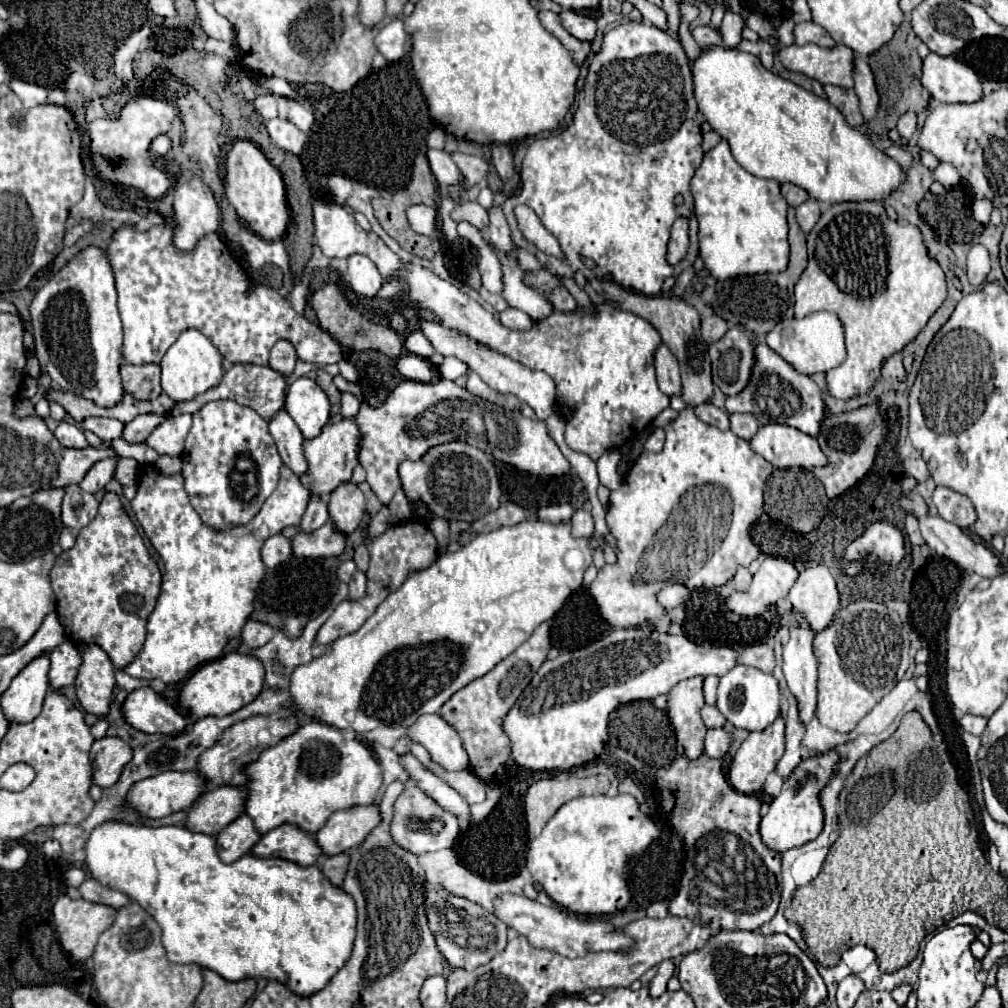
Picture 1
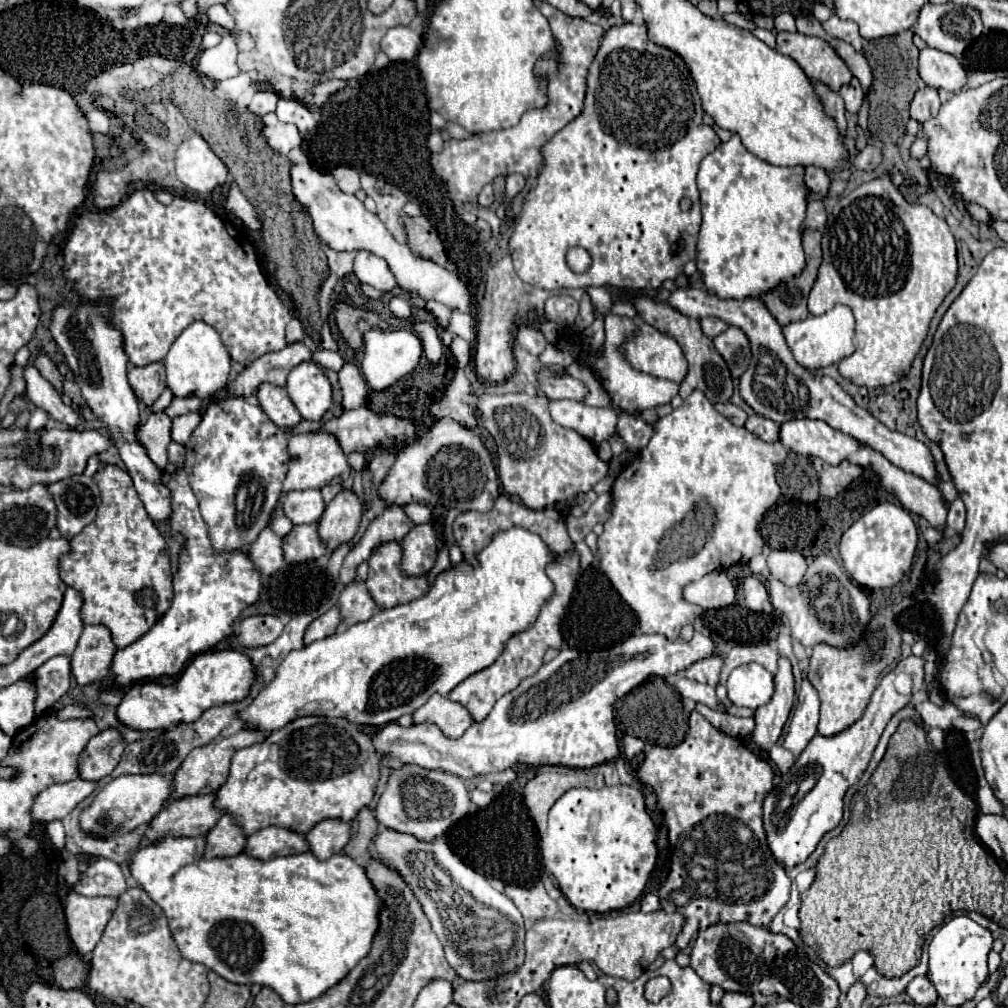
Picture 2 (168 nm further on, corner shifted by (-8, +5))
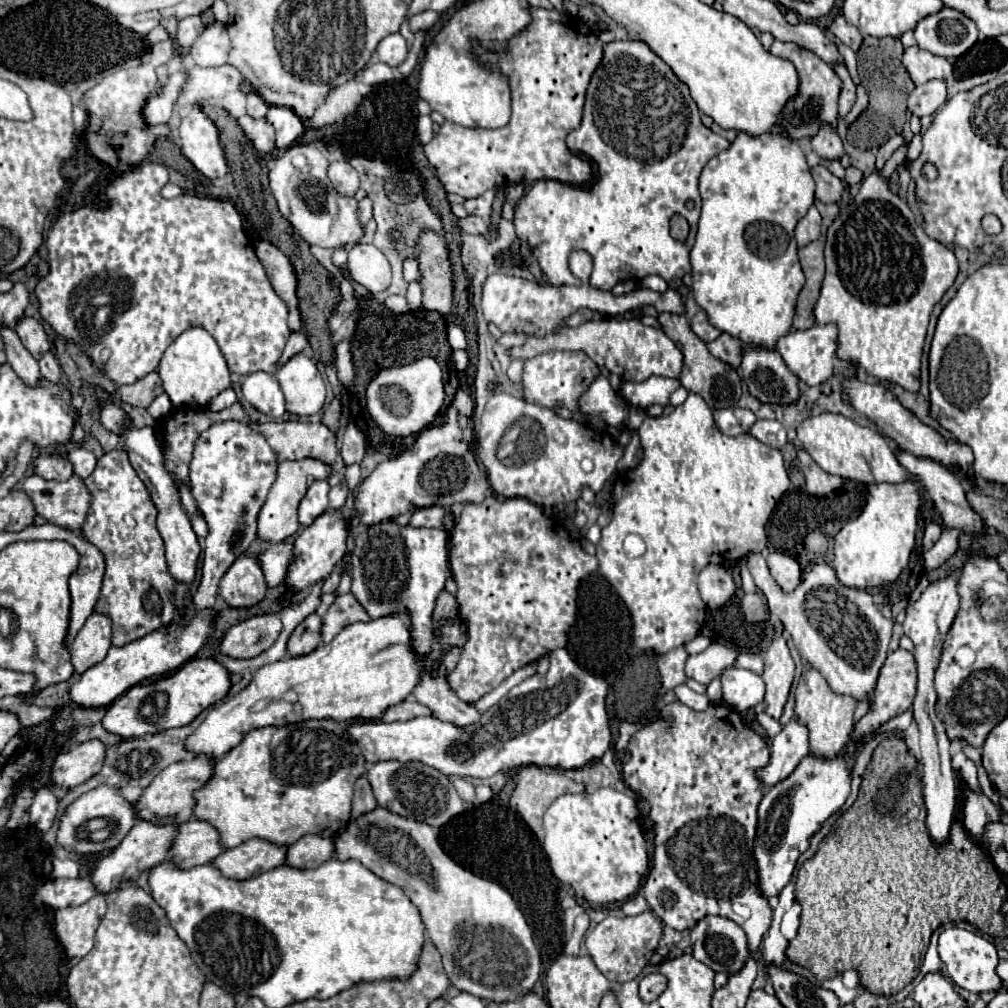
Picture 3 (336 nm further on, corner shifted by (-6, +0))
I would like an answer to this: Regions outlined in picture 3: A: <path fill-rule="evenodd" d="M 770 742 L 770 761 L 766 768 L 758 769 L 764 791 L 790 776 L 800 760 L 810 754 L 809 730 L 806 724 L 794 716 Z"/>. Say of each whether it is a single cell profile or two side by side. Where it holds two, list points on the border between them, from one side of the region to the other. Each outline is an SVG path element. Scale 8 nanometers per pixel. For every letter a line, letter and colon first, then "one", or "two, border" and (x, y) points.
A: one

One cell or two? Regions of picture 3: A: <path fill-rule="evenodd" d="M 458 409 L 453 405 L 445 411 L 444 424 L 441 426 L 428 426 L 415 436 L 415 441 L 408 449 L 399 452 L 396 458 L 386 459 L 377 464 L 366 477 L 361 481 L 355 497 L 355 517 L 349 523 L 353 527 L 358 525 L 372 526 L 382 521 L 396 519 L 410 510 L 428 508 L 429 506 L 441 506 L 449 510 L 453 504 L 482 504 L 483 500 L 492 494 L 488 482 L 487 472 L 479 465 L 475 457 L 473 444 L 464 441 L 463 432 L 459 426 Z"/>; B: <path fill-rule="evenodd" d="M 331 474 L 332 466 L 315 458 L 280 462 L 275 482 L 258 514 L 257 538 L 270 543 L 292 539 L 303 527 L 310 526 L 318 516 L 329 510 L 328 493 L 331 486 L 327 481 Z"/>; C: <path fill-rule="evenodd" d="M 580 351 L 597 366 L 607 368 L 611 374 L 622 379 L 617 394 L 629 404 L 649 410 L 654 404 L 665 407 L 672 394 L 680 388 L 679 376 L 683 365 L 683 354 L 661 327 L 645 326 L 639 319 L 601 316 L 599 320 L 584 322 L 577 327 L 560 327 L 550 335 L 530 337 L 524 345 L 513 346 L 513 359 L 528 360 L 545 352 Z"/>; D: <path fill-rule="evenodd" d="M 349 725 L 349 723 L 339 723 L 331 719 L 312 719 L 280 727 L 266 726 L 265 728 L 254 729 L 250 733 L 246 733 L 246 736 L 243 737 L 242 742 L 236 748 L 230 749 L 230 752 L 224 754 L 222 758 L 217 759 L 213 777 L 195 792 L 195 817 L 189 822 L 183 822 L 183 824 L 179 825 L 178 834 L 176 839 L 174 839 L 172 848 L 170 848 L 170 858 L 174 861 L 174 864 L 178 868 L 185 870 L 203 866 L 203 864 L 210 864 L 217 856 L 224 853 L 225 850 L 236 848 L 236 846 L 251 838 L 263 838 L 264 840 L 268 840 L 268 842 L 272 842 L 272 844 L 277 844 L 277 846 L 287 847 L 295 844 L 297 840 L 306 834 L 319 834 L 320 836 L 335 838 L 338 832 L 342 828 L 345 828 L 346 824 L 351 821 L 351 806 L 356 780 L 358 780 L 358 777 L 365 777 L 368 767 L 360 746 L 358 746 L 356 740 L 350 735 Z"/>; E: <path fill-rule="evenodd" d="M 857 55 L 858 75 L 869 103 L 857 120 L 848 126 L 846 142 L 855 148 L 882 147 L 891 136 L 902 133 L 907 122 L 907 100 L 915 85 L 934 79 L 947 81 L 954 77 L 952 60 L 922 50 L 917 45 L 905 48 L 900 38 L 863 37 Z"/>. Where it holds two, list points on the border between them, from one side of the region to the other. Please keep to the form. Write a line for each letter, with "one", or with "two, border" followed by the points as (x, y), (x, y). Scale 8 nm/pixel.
A: one
B: two, border (327, 480), (316, 479), (306, 489), (299, 501), (296, 514), (297, 521), (302, 527)
C: two, border (678, 379), (651, 375), (638, 382), (622, 380)
D: two, border (194, 818), (207, 821), (218, 832), (219, 840), (226, 849)
E: two, border (905, 48), (902, 52), (901, 64), (914, 85)

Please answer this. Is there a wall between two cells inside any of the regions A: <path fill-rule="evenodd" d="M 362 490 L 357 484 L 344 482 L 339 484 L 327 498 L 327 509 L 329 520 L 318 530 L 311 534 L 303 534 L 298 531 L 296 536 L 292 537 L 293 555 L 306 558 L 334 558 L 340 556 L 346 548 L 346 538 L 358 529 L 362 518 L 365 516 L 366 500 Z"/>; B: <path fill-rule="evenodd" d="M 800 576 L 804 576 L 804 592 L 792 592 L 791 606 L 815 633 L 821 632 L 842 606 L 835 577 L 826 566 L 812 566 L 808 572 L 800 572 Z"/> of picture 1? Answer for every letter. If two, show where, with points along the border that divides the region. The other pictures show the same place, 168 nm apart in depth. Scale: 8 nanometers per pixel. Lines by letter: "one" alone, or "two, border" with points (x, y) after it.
A: two, border (329, 519), (340, 531), (347, 535)
B: one

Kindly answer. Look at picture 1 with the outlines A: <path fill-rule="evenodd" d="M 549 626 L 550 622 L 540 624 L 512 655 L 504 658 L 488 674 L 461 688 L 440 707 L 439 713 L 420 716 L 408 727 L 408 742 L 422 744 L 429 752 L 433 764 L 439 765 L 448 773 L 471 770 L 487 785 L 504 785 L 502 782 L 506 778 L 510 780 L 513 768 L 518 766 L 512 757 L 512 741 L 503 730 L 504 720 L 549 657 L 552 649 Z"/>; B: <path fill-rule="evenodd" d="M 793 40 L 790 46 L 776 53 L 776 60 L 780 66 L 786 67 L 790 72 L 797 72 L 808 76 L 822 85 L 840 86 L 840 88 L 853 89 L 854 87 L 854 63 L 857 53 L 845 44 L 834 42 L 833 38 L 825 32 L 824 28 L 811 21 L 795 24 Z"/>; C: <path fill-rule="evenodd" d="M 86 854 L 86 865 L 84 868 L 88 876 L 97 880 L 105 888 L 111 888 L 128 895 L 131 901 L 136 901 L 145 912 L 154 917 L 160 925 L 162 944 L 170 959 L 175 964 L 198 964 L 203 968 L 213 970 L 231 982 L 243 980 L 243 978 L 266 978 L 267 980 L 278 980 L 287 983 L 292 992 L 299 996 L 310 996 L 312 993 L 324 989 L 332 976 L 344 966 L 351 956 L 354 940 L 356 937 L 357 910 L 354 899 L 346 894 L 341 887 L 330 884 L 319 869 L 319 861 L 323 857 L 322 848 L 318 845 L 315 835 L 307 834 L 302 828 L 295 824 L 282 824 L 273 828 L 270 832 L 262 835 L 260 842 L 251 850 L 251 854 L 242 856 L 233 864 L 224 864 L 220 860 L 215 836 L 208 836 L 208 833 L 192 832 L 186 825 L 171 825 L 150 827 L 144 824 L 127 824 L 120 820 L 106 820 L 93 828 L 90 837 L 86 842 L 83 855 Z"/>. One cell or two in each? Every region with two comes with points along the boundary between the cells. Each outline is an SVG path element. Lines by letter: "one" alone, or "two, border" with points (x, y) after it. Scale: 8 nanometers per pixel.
A: two, border (439, 713), (457, 733), (468, 756), (471, 769)
B: two, border (794, 43), (803, 44), (810, 42), (823, 45), (837, 43)
C: two, border (251, 854), (253, 853), (260, 857), (281, 857), (299, 865), (317, 866)

